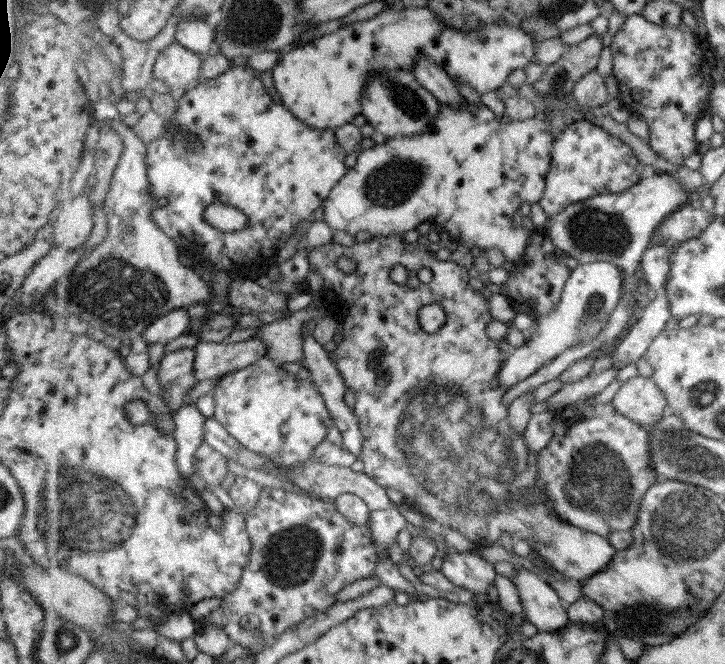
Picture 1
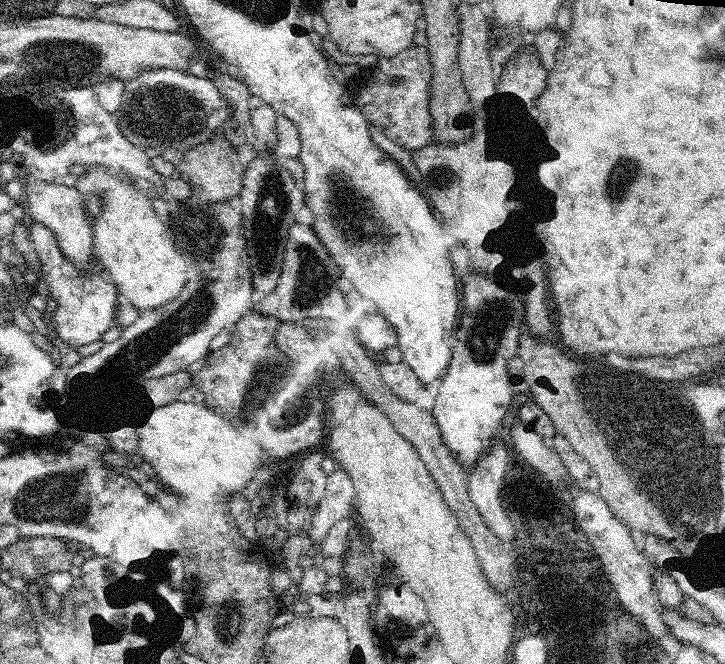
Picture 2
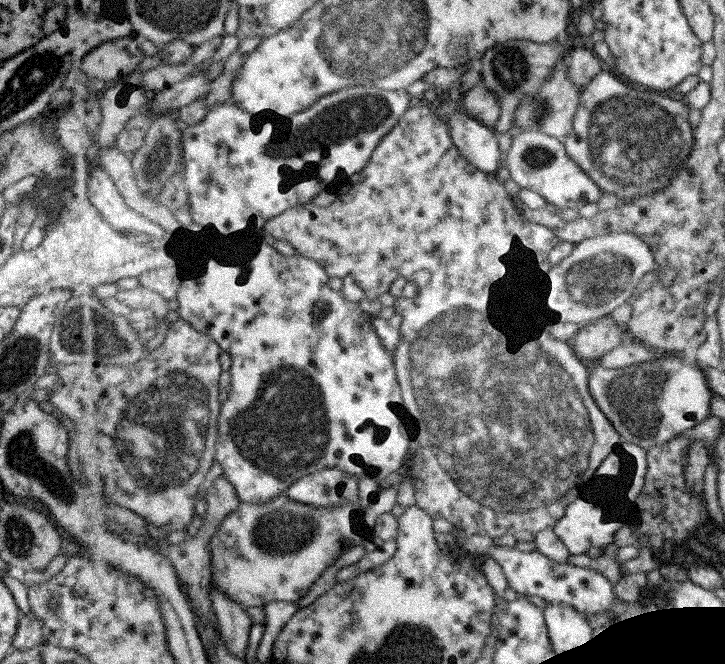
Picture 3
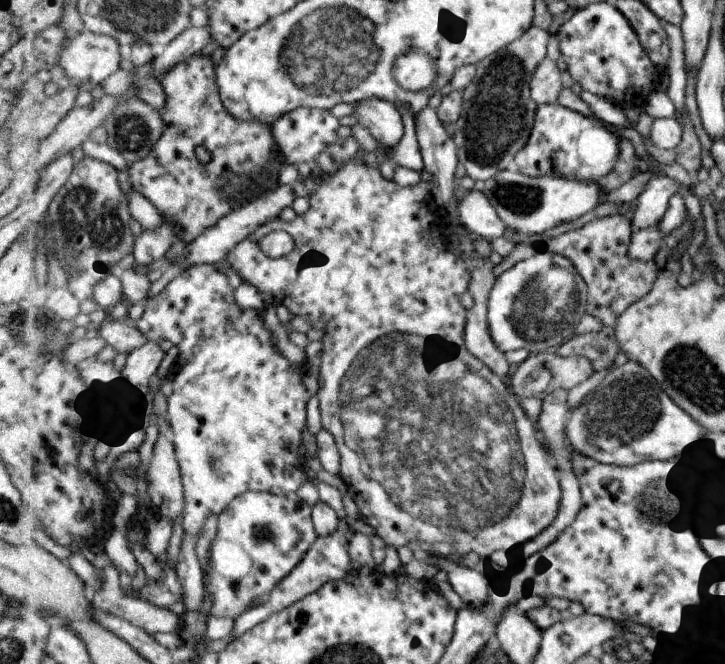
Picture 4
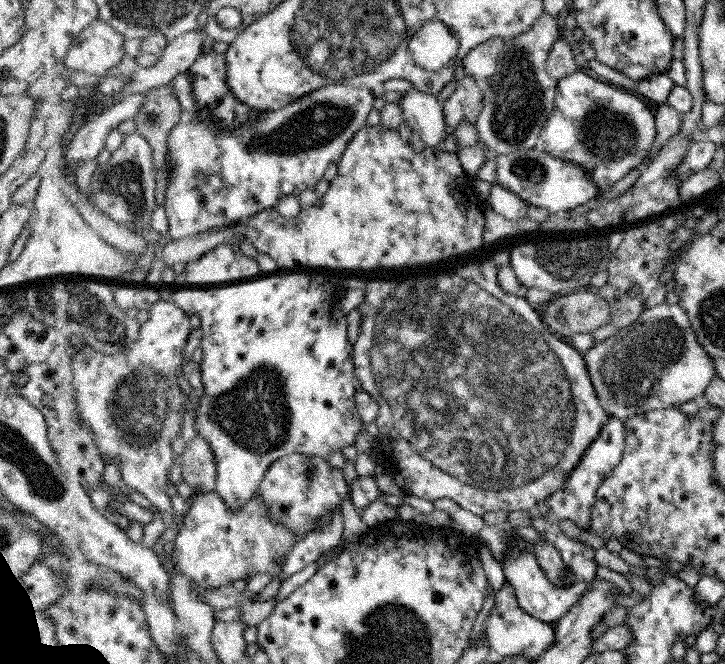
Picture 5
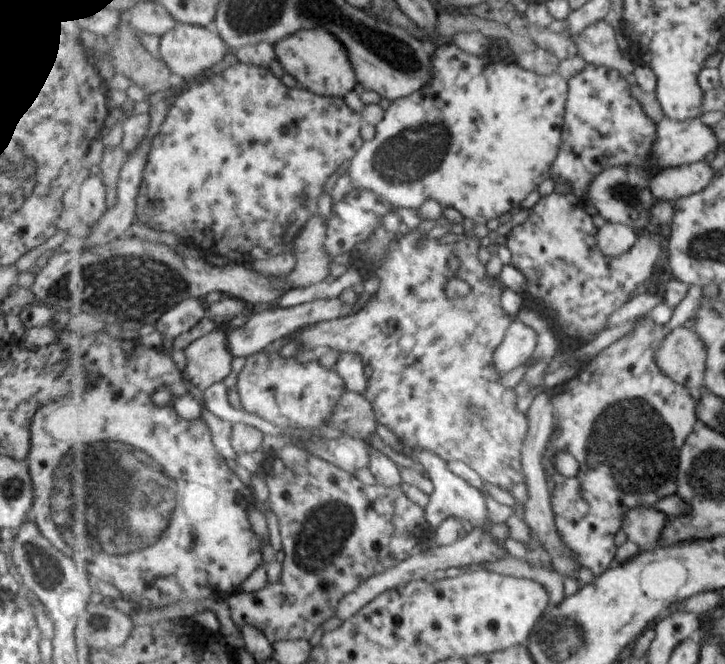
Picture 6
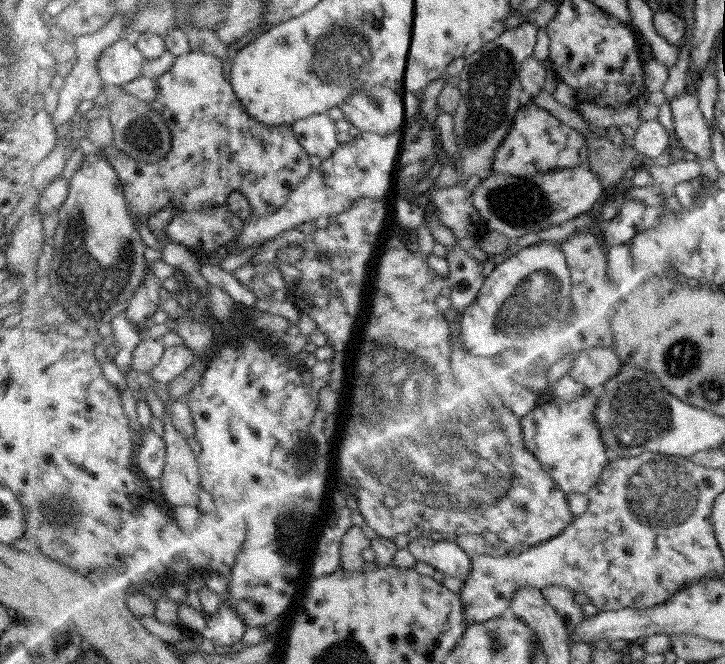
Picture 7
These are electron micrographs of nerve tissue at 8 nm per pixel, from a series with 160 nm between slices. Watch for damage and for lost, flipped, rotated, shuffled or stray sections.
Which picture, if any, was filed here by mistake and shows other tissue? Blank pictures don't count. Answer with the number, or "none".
2

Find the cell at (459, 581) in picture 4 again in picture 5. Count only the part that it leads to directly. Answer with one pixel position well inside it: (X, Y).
(522, 571)

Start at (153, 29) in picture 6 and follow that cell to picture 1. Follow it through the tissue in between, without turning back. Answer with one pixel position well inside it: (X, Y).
(150, 15)

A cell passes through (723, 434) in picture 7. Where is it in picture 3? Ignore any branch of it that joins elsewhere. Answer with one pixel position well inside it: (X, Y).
(650, 404)

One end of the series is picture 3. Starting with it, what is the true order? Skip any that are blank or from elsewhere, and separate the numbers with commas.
3, 5, 4, 7, 1, 6

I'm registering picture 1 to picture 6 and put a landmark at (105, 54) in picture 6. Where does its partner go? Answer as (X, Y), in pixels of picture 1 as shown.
(103, 68)

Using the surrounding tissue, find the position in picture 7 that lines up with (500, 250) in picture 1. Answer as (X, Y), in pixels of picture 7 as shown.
(442, 229)

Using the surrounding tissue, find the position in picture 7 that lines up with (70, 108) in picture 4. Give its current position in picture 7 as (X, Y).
(71, 113)

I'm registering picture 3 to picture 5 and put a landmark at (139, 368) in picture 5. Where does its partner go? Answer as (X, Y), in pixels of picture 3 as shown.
(166, 393)

